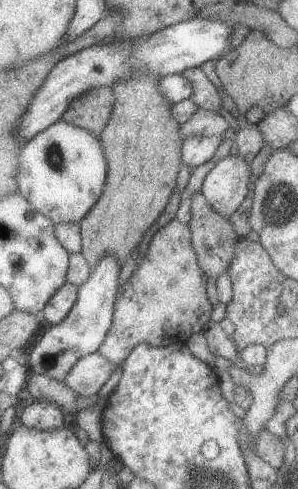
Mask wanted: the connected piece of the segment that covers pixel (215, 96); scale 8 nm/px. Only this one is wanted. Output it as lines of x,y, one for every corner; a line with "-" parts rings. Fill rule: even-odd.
188,68
183,71
182,75
192,83
194,88
194,95
192,101
198,105
199,108
204,108
214,113
219,113
222,108
222,96
216,85
208,79
208,75
200,69

